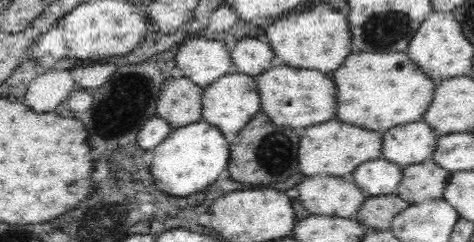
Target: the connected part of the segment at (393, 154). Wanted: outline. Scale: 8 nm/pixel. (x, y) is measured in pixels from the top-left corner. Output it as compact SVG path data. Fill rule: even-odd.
M422 120L394 126L383 136L381 157L402 168L418 164L432 159L438 137L436 131Z

